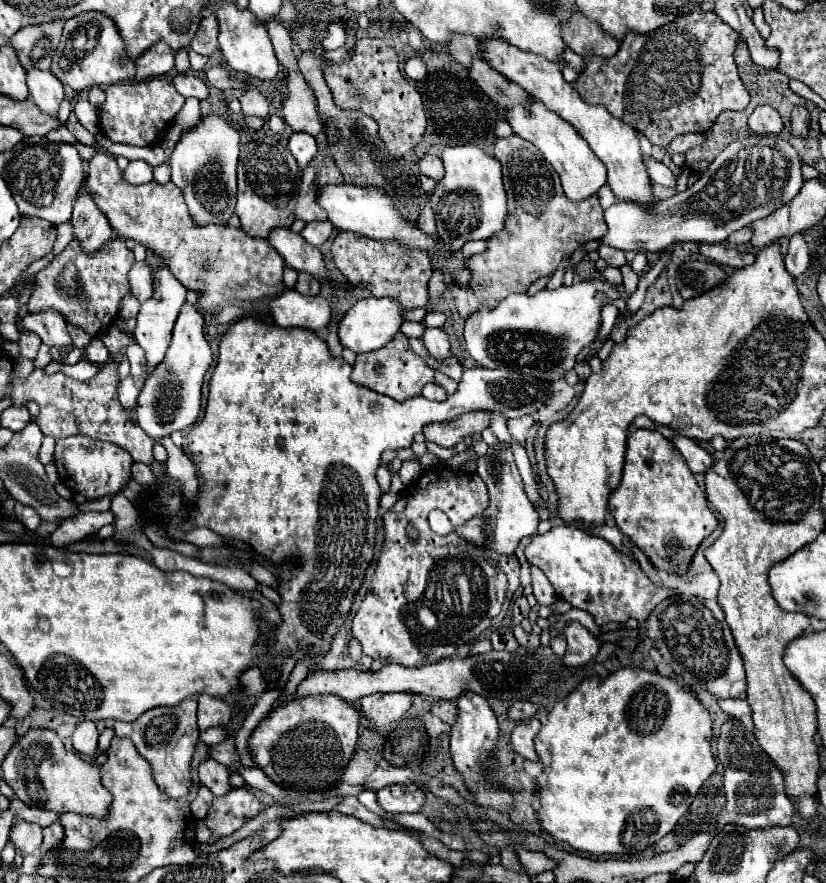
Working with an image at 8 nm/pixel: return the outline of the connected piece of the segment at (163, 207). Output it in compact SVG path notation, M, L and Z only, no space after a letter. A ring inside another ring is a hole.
M97 153L89 161L87 171L87 193L95 199L97 207L105 213L111 229L117 237L133 239L143 247L157 253L171 273L183 283L185 289L199 293L199 311L211 313L219 309L227 301L255 301L263 297L275 297L283 293L283 257L269 245L269 241L259 237L249 237L241 227L231 227L229 223L213 223L213 225L197 225L191 213L187 211L183 193L173 183L159 185L157 181L149 181L145 185L131 185L125 181L123 171L117 161L105 153Z

